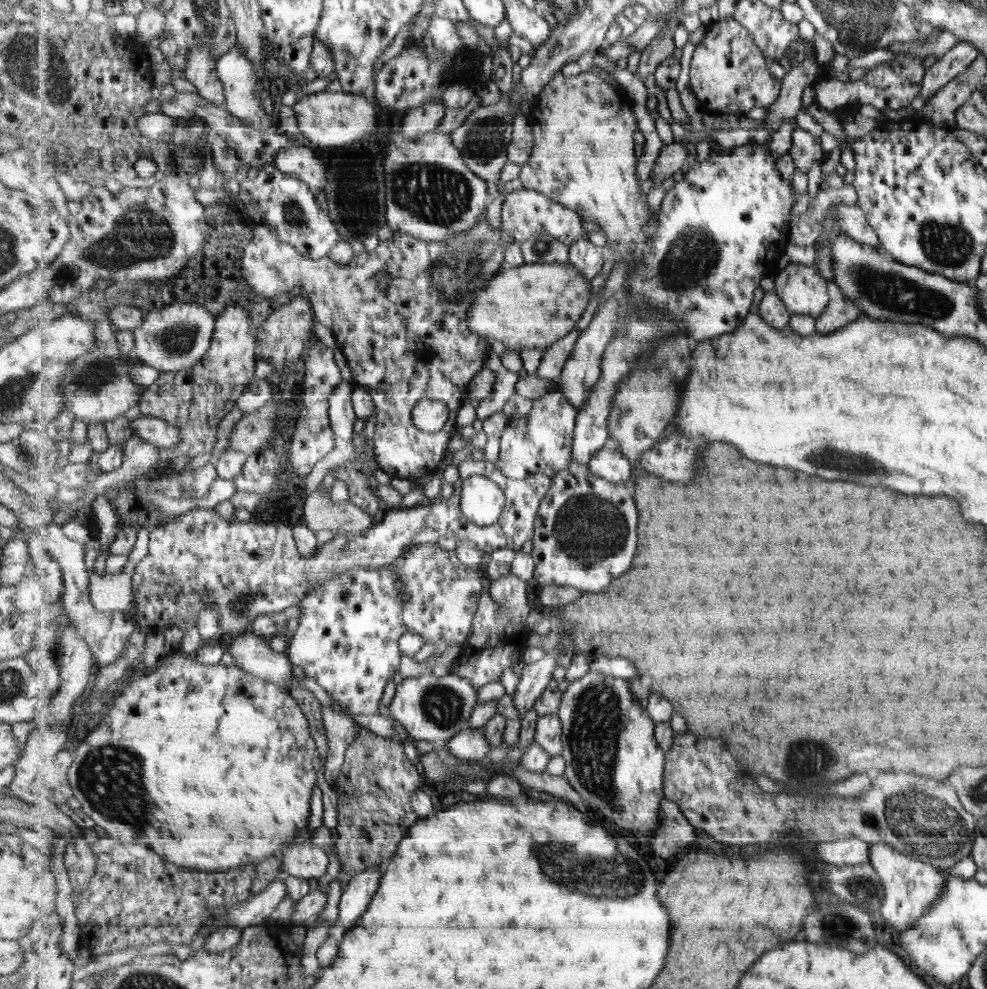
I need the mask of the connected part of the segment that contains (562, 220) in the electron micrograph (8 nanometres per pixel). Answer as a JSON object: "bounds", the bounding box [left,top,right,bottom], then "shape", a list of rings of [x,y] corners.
{"bounds":[502,188,584,247],"shape":[[[522,188],[507,194],[502,206],[502,226],[509,231],[519,244],[529,240],[533,235],[545,232],[572,247],[584,236],[583,218],[575,211],[555,202],[545,194]]]}

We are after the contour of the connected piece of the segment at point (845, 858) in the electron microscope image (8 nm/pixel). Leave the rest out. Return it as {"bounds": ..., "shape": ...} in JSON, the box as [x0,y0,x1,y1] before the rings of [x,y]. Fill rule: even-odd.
{"bounds":[817,838,872,865],"shape":[[[842,838],[833,842],[821,842],[817,854],[825,863],[857,865],[870,862],[872,843],[862,838]]]}

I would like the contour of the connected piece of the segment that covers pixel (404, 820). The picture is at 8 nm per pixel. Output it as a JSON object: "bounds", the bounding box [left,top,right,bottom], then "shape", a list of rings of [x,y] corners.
{"bounds":[335,727,425,876],"shape":[[[362,727],[356,741],[346,752],[346,761],[338,776],[339,786],[339,842],[335,842],[340,855],[343,872],[350,876],[365,873],[372,866],[380,866],[383,873],[391,862],[391,857],[397,852],[399,842],[407,836],[409,829],[420,818],[412,803],[412,794],[424,784],[425,778],[419,764],[414,764],[403,752],[403,742],[395,738],[385,738],[372,730]]]}

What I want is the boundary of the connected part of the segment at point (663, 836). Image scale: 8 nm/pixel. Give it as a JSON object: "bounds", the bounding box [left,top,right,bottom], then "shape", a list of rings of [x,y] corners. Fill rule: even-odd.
{"bounds":[649,796,698,858],"shape":[[[665,796],[660,812],[662,812],[662,823],[649,842],[657,855],[669,858],[677,852],[689,851],[689,848],[696,847],[693,844],[697,840],[698,828],[688,821],[675,801]]]}

